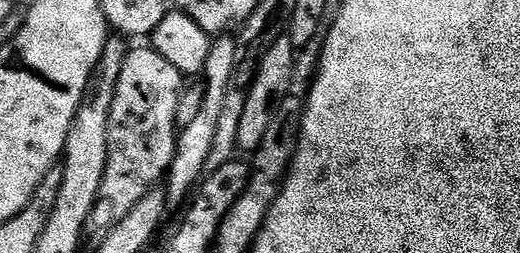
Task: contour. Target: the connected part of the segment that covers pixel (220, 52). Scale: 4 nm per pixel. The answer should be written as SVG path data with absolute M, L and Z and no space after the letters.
M221 34L213 40L211 54L207 54L207 66L203 73L205 101L202 108L199 109L197 117L191 121L191 126L178 131L177 153L171 162L167 179L163 184L165 199L170 209L179 207L181 203L184 205L206 173L207 157L210 156L211 146L215 143L215 130L219 127L219 117L223 110L223 98L227 98L227 89L229 89L231 82L231 70L235 70L236 53L237 41L232 35Z

